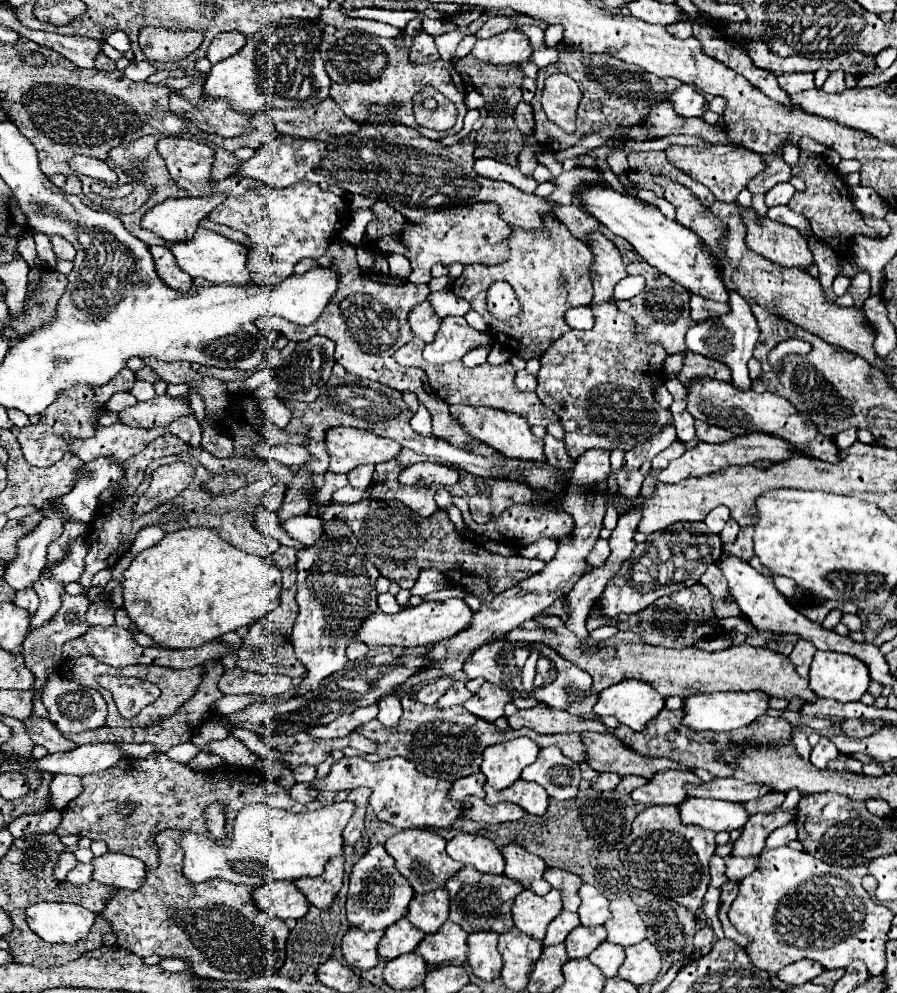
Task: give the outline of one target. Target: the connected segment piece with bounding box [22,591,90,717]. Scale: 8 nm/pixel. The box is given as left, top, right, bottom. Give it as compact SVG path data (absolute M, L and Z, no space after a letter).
M66 591L62 593L62 607L58 609L58 613L46 623L46 625L42 625L42 627L38 627L38 629L32 629L30 631L30 635L26 637L26 641L22 643L22 657L24 657L24 663L26 663L26 667L34 673L34 677L36 677L36 683L32 685L34 687L34 691L36 691L36 701L34 701L34 715L38 715L38 717L46 717L46 711L44 711L44 705L42 705L42 701L40 701L40 685L44 685L44 681L46 681L46 677L52 673L52 671L56 671L56 665L60 665L60 655L62 655L62 645L66 643L66 641L70 641L70 639L74 639L74 637L80 637L80 635L84 635L86 631L88 631L88 621L86 621L86 611L88 611L88 605L90 605L90 601L88 601L88 597L86 595L68 595Z

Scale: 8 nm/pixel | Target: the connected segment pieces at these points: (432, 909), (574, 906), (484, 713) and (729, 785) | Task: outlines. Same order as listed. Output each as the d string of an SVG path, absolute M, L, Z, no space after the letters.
M440 887L430 893L414 895L406 917L414 927L422 929L424 933L436 933L440 925L448 919L448 909L450 909L448 891Z
M546 869L544 879L562 893L564 909L568 911L578 911L580 907L580 897L578 897L578 887L582 885L582 879L566 869Z
M486 681L478 693L474 693L468 701L462 703L462 707L486 721L496 721L498 717L504 715L504 705L508 701L512 701L508 691Z
M734 777L714 779L714 781L702 783L702 785L686 785L686 793L690 797L694 795L694 797L708 797L708 799L724 799L724 801L734 801L734 803L758 799L768 791L770 791L770 787L766 787L766 785L744 783Z

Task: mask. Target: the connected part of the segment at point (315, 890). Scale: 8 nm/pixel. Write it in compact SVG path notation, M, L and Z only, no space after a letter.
M332 857L320 877L300 877L294 885L306 895L306 899L318 909L328 909L336 893L342 887L344 877L344 857Z

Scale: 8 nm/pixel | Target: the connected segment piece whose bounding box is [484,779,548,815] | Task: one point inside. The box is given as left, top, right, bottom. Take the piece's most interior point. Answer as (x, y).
(532, 798)

